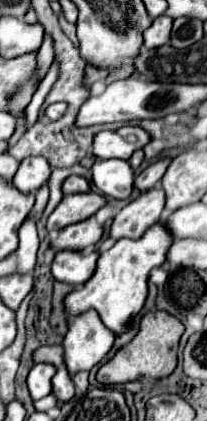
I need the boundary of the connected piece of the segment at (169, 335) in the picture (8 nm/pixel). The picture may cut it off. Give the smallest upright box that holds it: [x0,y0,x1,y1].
[97,310,183,386]

